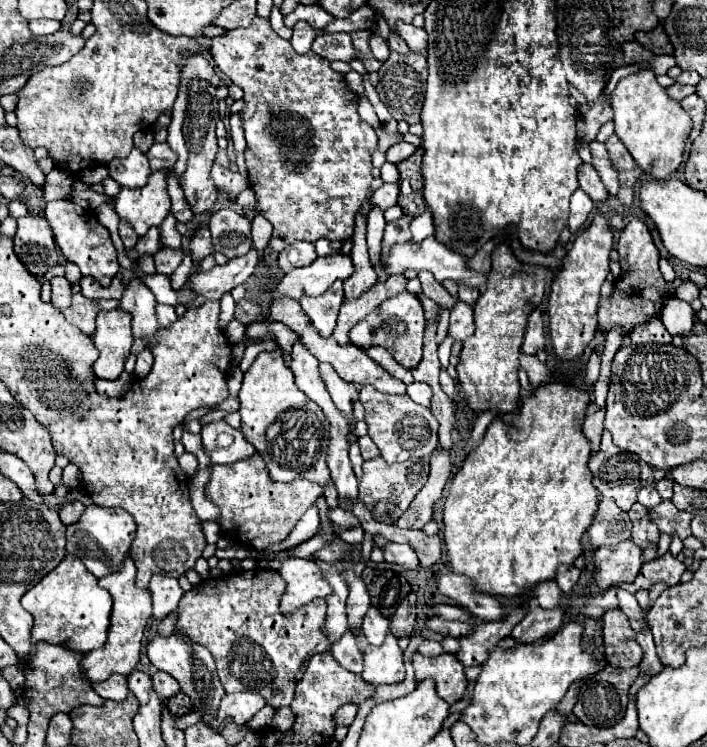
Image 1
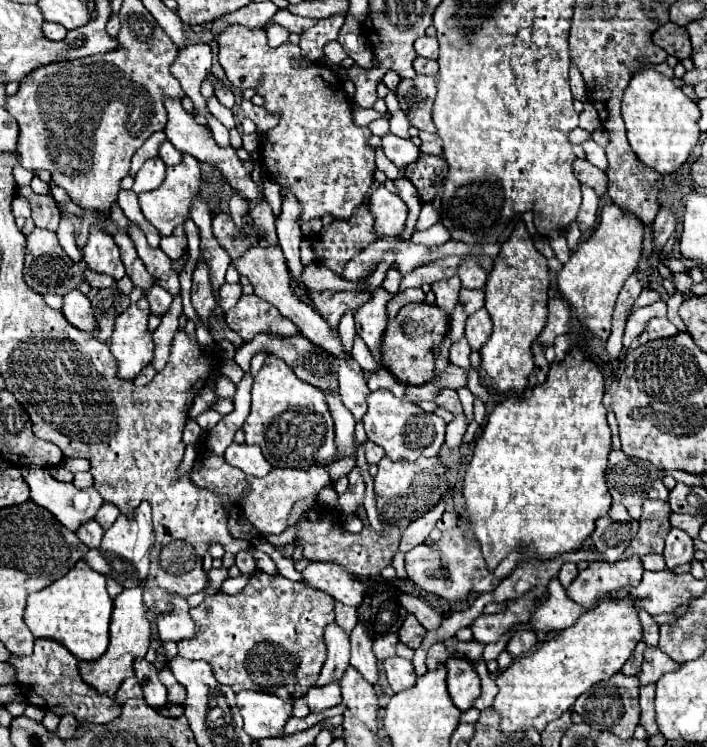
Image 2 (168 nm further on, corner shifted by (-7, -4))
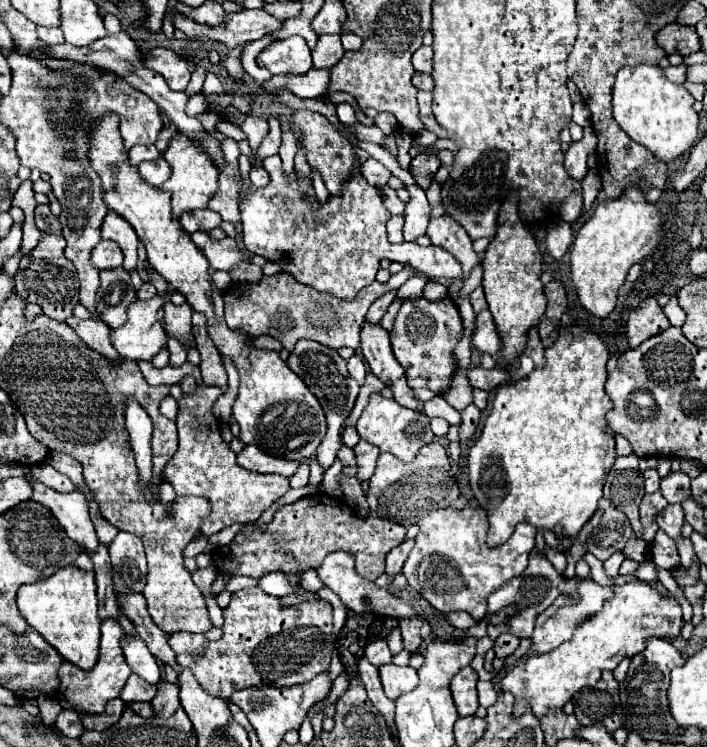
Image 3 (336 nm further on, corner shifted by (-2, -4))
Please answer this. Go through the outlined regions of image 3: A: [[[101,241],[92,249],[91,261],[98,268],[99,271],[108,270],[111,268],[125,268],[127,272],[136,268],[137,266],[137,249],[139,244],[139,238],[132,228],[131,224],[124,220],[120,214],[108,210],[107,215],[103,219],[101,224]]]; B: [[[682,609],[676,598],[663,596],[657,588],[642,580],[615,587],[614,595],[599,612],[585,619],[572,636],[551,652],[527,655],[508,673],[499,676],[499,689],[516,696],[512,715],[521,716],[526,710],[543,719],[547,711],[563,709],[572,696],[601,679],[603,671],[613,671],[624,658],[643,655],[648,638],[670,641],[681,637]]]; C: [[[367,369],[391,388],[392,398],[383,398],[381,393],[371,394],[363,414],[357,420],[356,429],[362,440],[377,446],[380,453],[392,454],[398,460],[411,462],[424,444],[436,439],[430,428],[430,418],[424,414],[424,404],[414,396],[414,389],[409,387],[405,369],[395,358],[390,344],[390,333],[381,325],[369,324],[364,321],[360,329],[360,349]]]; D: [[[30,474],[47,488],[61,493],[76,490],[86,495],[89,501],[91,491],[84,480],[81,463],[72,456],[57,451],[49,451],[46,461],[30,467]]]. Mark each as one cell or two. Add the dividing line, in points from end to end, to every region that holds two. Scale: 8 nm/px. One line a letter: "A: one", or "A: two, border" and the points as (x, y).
A: two, border (102, 239), (112, 239), (118, 245), (123, 255), (122, 265)
B: one
C: two, border (392, 398), (410, 409), (423, 412)
D: two, border (46, 462), (66, 475), (77, 489)

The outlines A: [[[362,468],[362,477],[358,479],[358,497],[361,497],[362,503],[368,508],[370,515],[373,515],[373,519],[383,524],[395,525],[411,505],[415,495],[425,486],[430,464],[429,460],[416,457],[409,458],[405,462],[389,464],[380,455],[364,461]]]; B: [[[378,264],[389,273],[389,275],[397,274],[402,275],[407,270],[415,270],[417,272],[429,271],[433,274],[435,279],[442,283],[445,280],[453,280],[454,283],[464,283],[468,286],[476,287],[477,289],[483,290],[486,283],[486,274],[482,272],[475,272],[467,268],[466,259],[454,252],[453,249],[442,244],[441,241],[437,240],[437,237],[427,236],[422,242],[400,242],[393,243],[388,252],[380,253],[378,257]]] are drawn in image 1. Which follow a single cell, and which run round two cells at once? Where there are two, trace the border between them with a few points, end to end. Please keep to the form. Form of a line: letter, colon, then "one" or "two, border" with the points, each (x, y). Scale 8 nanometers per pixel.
A: one
B: one

